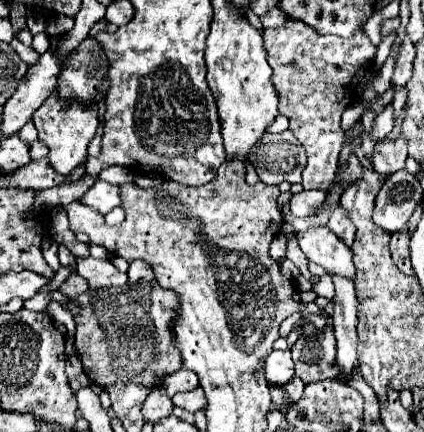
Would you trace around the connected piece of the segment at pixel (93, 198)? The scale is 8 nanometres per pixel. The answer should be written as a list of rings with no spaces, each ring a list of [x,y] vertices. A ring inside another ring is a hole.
[[[96,181],[80,199],[82,205],[92,207],[100,215],[106,215],[116,205],[120,205],[120,191],[116,185],[110,185],[106,181]]]

